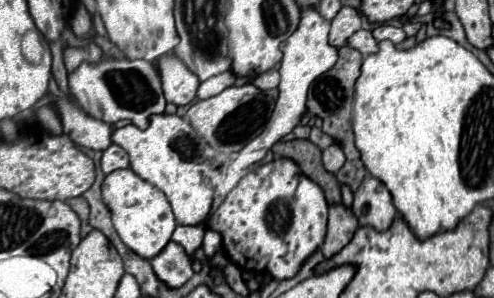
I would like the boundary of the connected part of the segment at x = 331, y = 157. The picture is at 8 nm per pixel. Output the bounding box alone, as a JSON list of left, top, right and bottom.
[324,145,346,173]

